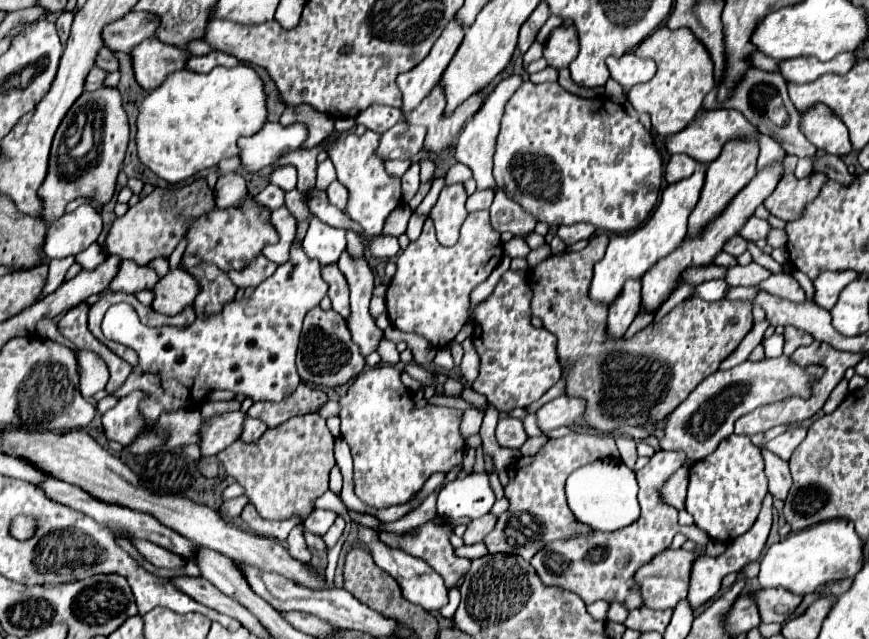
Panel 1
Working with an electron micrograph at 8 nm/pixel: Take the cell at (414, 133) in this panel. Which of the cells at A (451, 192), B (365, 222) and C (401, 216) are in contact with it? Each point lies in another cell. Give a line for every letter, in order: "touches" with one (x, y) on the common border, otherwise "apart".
A: apart
B: touches (375, 148)
C: apart

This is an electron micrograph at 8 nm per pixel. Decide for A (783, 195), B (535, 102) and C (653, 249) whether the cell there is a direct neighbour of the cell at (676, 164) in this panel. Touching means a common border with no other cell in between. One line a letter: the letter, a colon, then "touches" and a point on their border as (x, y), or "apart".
A: apart
B: touches (664, 170)
C: touches (685, 178)

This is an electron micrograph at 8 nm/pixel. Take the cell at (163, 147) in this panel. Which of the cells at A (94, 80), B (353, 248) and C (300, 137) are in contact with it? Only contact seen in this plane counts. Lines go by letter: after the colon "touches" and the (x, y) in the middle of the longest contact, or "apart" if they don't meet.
A: apart
B: apart
C: touches (248, 136)

